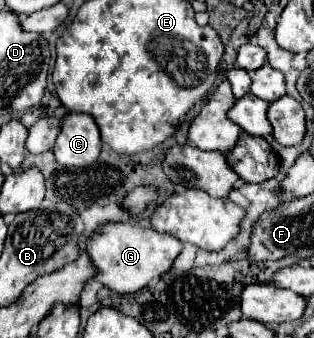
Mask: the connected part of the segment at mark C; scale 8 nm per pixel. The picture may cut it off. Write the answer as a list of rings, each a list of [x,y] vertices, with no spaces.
[[[64,113],[54,145],[56,161],[64,167],[88,167],[102,149],[96,121],[86,113]]]

